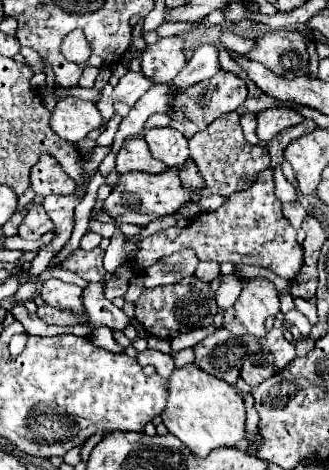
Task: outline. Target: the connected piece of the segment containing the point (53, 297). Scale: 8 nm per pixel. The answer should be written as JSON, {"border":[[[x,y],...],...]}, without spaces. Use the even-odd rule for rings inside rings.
{"border":[[[49,279],[43,287],[41,287],[41,297],[47,305],[53,305],[53,307],[69,307],[69,309],[75,309],[75,311],[81,311],[83,309],[83,303],[81,303],[81,287],[77,285],[69,285],[69,283],[63,283],[59,279]]]}

